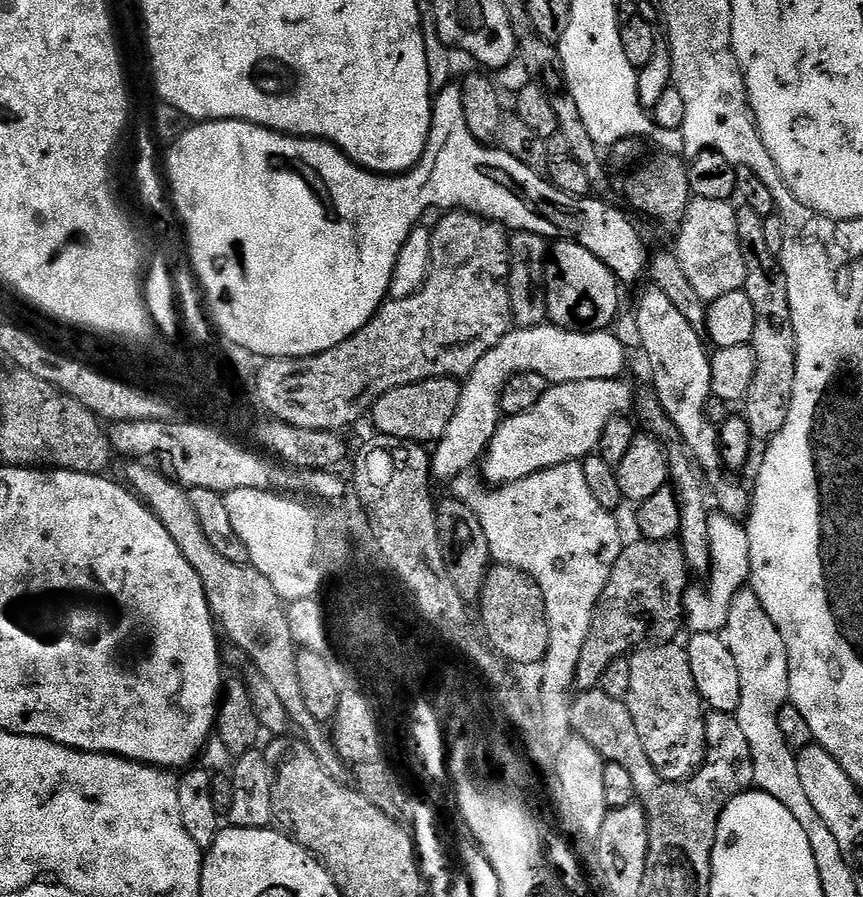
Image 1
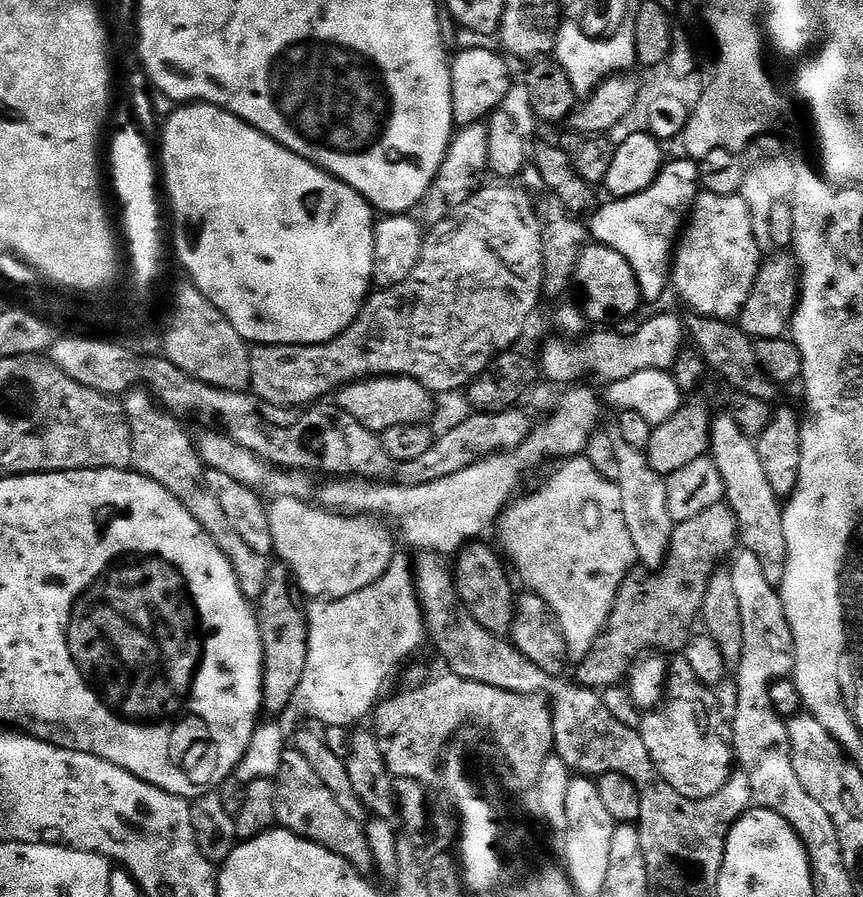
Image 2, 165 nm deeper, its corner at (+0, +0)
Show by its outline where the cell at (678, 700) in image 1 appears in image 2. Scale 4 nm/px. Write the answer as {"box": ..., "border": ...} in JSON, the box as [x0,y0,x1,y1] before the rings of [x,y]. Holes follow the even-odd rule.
{"box":[638,657,734,800],"border":[[[677,657],[671,661],[667,673],[665,704],[642,714],[641,726],[638,729],[643,745],[646,746],[648,757],[654,762],[656,772],[672,790],[691,800],[705,800],[713,797],[725,785],[734,768],[732,750],[732,725],[727,715],[720,710],[715,692],[709,685],[701,683],[694,674],[687,660]]]}

